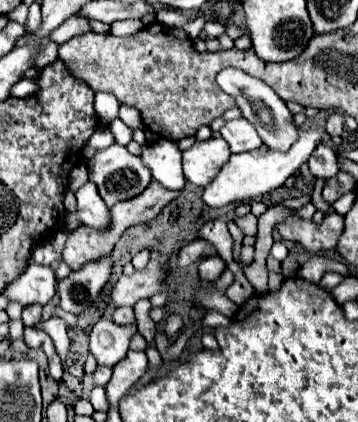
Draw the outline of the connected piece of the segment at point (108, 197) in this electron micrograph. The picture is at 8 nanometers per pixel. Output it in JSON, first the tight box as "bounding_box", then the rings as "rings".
{"bounding_box":[88,144,152,208],"rings":[[[112,144],[104,150],[100,150],[90,162],[88,162],[88,172],[90,172],[90,180],[96,184],[98,194],[102,196],[102,200],[106,202],[108,208],[112,208],[116,202],[122,200],[130,200],[134,196],[138,196],[152,180],[150,168],[144,166],[140,156],[134,156],[126,150],[126,146],[118,146]]]}

